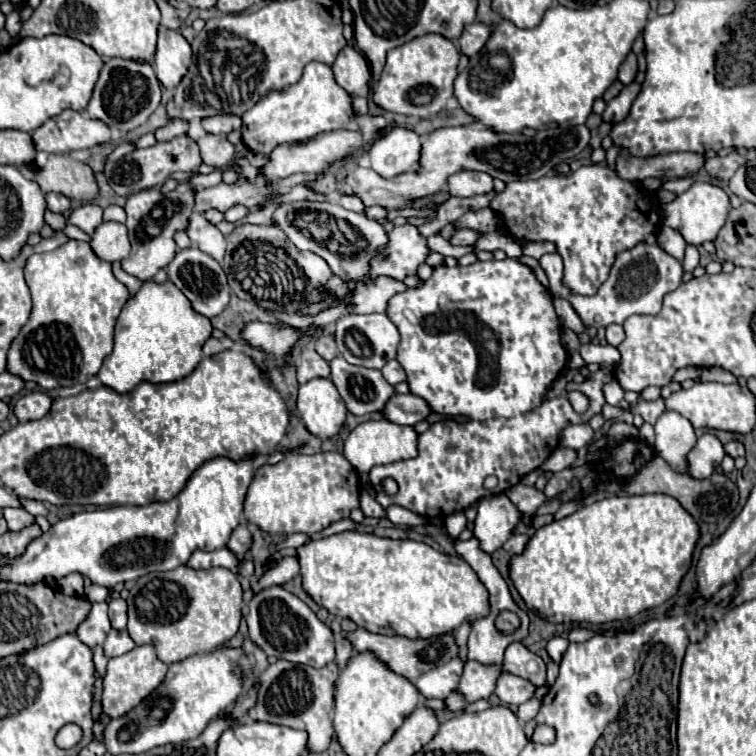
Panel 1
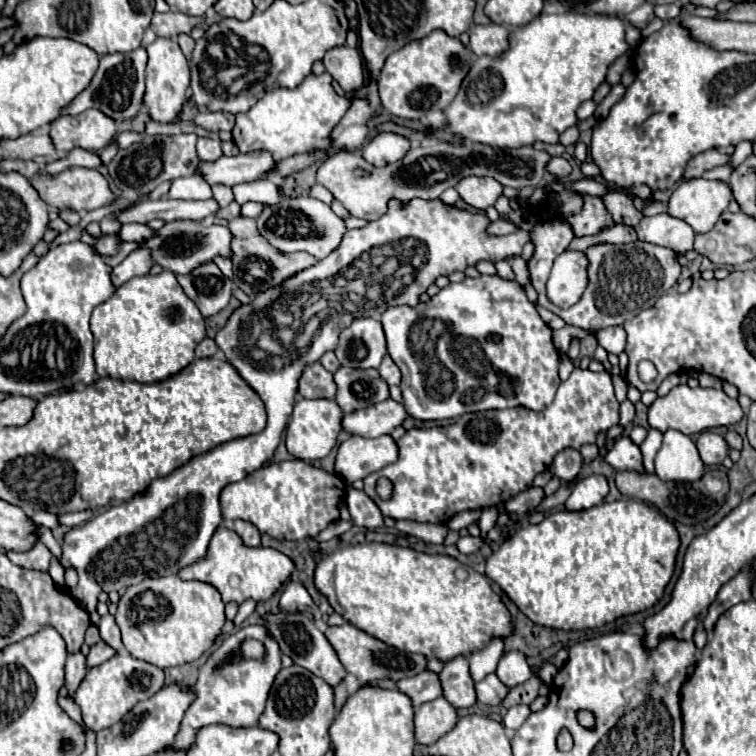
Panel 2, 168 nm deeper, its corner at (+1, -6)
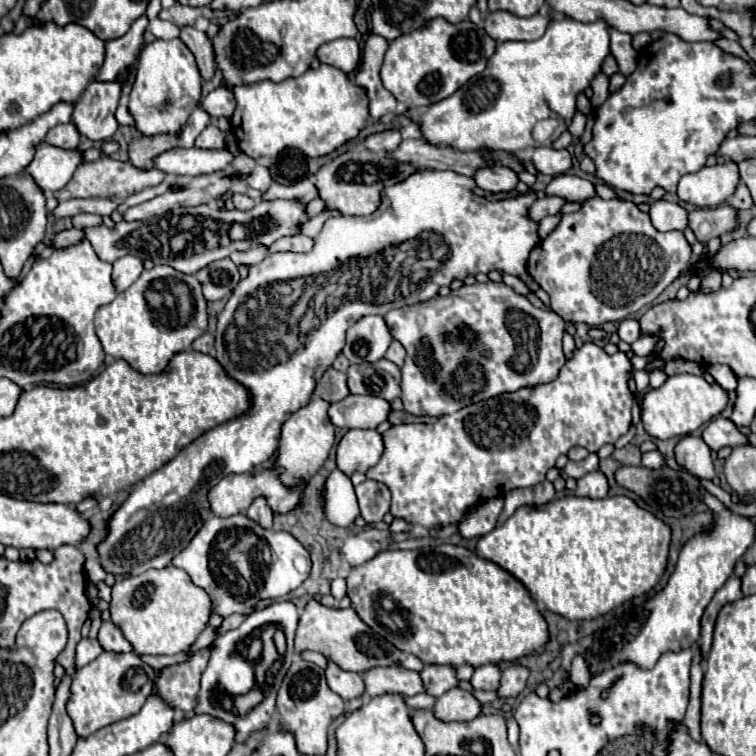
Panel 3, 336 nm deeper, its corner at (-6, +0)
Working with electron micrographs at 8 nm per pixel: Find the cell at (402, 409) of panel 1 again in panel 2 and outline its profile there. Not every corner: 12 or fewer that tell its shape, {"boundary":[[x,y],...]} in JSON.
{"boundary":[[386,399],[344,413],[350,435],[380,437],[408,417],[400,403]]}

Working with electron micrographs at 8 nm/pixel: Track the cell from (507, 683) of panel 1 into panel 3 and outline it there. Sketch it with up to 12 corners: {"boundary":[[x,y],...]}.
{"boundary":[[495,663],[477,667],[471,685],[497,691],[501,669]]}

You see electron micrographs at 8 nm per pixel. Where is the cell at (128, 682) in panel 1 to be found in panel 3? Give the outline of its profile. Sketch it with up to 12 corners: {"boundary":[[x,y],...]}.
{"boundary":[[101,653],[77,671],[67,713],[77,735],[135,715],[155,669]]}

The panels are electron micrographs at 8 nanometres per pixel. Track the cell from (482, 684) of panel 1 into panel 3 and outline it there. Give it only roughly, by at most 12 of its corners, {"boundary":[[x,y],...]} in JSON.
{"boundary":[[427,665],[419,675],[439,697],[459,685],[455,667]]}

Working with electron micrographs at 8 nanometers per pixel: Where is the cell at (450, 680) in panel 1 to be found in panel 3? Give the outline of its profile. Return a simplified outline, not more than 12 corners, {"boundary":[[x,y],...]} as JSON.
{"boundary":[[399,665],[363,675],[367,695],[425,693],[417,671]]}

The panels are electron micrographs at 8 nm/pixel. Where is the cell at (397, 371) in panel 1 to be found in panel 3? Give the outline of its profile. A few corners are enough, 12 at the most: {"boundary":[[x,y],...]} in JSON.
{"boundary":[[399,341],[389,345],[385,359],[401,367],[405,349]]}

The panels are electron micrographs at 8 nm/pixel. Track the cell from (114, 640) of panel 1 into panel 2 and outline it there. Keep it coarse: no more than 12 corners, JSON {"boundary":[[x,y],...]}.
{"boundary":[[98,641],[86,655],[86,667],[102,665],[116,651]]}

